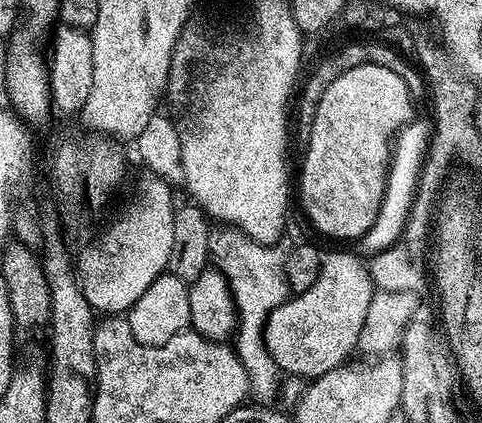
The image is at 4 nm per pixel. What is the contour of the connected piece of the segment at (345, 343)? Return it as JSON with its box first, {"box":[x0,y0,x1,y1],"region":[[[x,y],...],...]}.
{"box":[265,252,375,378],"region":[[[333,252],[324,257],[319,270],[319,278],[311,285],[311,290],[290,295],[285,303],[280,304],[265,323],[265,348],[282,373],[290,372],[293,376],[309,376],[316,378],[331,370],[342,367],[349,355],[354,355],[359,338],[359,330],[363,330],[363,318],[367,318],[367,306],[371,306],[371,298],[375,285],[369,279],[369,269],[360,255],[353,252]]]}

